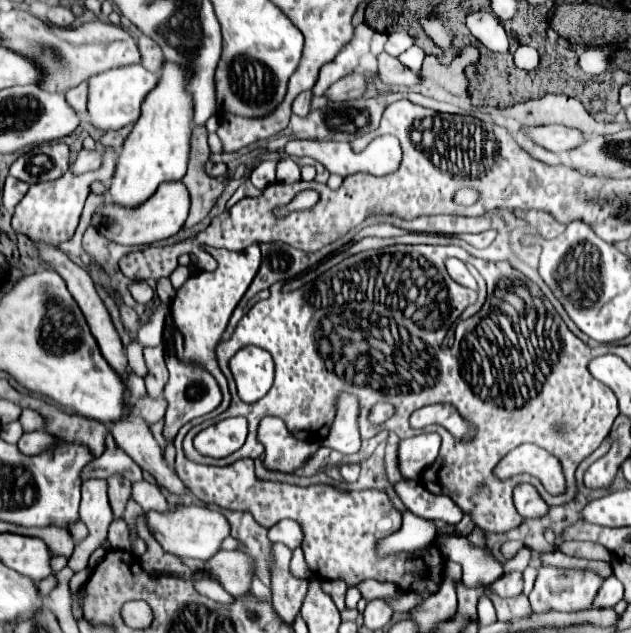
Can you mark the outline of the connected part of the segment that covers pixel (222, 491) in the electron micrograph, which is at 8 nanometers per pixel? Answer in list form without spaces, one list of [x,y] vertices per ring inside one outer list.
[[[201,417],[195,418],[192,421],[188,422],[184,425],[184,427],[180,428],[176,435],[176,461],[174,461],[174,467],[176,467],[176,473],[180,475],[180,479],[186,483],[186,487],[192,491],[192,495],[196,495],[200,501],[204,501],[204,503],[208,503],[208,505],[218,505],[218,507],[222,507],[222,509],[230,509],[230,511],[242,511],[242,513],[252,513],[254,519],[267,529],[274,527],[278,521],[282,521],[282,519],[294,519],[294,521],[298,521],[300,525],[302,525],[302,529],[304,529],[304,541],[302,541],[302,551],[304,551],[304,555],[306,555],[306,563],[308,563],[308,567],[314,571],[314,573],[318,573],[322,579],[344,579],[348,585],[358,585],[360,581],[364,581],[364,579],[378,579],[378,581],[392,581],[392,583],[396,583],[400,589],[404,589],[404,591],[416,591],[416,593],[422,593],[424,597],[428,597],[428,595],[432,595],[434,591],[438,591],[440,586],[443,583],[445,568],[445,559],[444,557],[440,557],[440,550],[438,549],[438,545],[436,545],[436,539],[434,543],[430,544],[430,547],[427,547],[421,553],[423,553],[423,557],[416,557],[413,560],[412,555],[407,553],[397,553],[394,555],[390,555],[390,557],[381,559],[378,561],[376,557],[372,557],[372,549],[374,549],[374,543],[378,541],[378,539],[382,539],[382,537],[386,537],[386,535],[390,535],[390,533],[394,533],[394,531],[398,531],[398,527],[400,527],[400,523],[402,523],[402,513],[392,505],[392,501],[388,499],[388,495],[384,493],[384,491],[378,491],[378,489],[364,489],[364,491],[340,491],[340,489],[336,489],[336,487],[332,487],[332,485],[310,485],[310,487],[298,487],[298,485],[290,485],[290,483],[280,483],[280,481],[262,481],[262,479],[258,479],[256,477],[256,473],[254,473],[254,461],[252,459],[240,459],[240,461],[236,461],[236,463],[232,463],[232,465],[228,465],[228,467],[212,467],[212,465],[200,465],[200,463],[194,463],[194,461],[190,461],[186,455],[184,455],[182,442],[184,437],[190,430],[190,427],[194,427],[198,424],[201,424]]]

